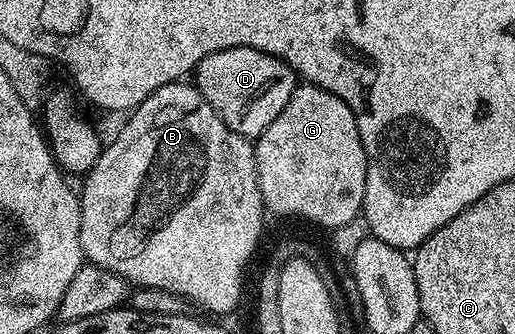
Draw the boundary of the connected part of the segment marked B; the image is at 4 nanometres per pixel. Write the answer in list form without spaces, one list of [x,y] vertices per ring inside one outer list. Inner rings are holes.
[[[179,81],[169,83],[152,92],[139,107],[129,112],[126,124],[118,131],[114,140],[107,142],[102,148],[100,157],[92,165],[92,169],[84,176],[86,184],[80,187],[80,245],[82,254],[87,264],[95,267],[103,267],[126,280],[127,284],[135,288],[148,288],[167,290],[185,300],[187,304],[195,303],[203,307],[206,312],[214,317],[226,315],[238,307],[242,299],[242,274],[258,247],[258,238],[262,235],[262,215],[264,216],[264,204],[262,194],[258,188],[258,174],[256,173],[256,161],[254,160],[254,143],[245,139],[240,133],[228,129],[224,121],[204,101],[204,97],[198,92],[197,86],[189,82]]]

